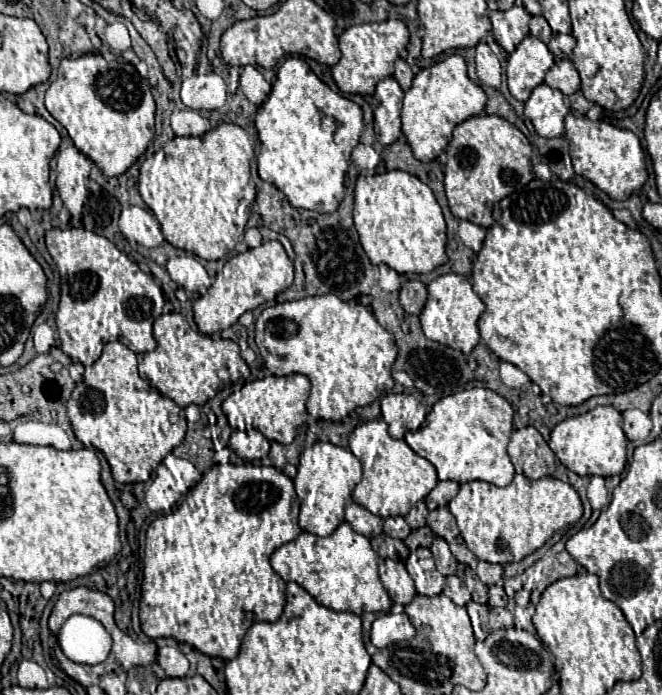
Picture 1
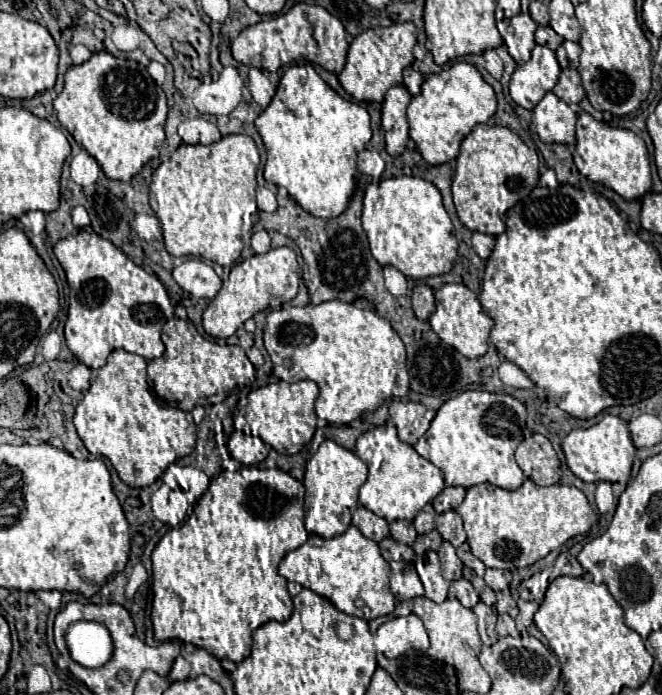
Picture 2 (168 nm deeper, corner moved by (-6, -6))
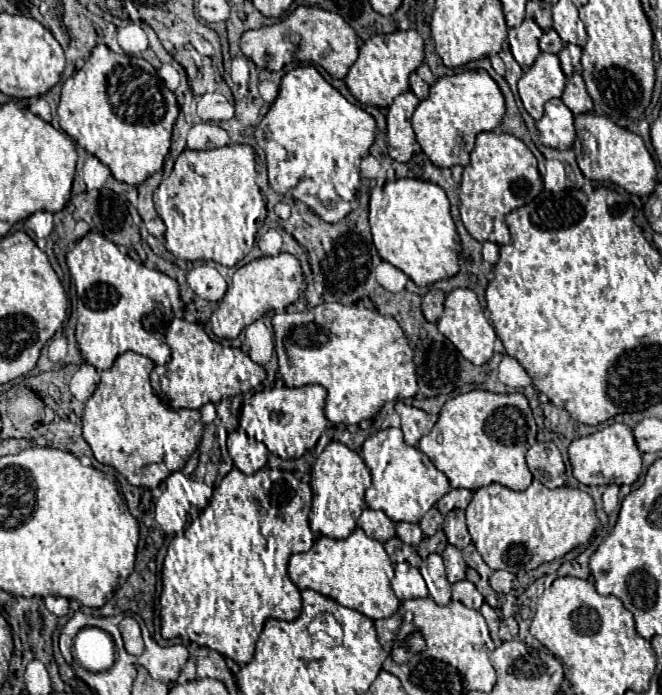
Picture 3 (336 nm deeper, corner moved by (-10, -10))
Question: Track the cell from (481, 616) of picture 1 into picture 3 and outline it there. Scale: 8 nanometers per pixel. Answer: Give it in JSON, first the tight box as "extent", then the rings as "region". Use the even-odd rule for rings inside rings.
{"extent":[480,603,502,647],"region":[[[484,603],[480,608],[480,613],[483,615],[483,617],[486,620],[491,638],[495,646],[496,647],[500,646],[502,644],[502,641],[498,637],[500,619],[496,613],[496,610],[490,607],[488,604]]]}

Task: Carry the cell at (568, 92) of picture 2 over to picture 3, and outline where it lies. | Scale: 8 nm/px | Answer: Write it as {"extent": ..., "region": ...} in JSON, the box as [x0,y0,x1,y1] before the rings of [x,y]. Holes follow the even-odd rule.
{"extent":[562,72,592,114],"region":[[[578,72],[566,78],[566,90],[562,94],[562,102],[572,110],[572,114],[592,112],[592,100],[590,100],[584,80]]]}

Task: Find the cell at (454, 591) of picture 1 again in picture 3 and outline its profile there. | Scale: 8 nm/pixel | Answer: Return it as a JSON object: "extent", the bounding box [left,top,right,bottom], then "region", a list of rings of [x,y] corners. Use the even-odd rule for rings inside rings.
{"extent":[452,580,484,610],"region":[[[460,580],[456,584],[452,584],[452,598],[454,600],[460,600],[464,606],[468,608],[474,608],[474,610],[480,610],[480,606],[484,604],[484,598],[482,594],[476,590],[476,586],[468,580]]]}

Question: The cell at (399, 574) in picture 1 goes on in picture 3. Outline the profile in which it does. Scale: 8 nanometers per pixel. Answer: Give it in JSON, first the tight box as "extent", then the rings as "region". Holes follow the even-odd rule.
{"extent":[392,562,428,602],"region":[[[408,562],[396,564],[396,576],[392,578],[392,590],[400,602],[410,598],[426,598],[428,588],[418,568],[410,566]]]}

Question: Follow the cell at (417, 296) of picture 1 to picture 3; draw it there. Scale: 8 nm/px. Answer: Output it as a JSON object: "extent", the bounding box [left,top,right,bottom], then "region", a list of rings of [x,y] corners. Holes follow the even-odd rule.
{"extent":[422,288,446,322],"region":[[[430,288],[430,292],[422,298],[422,312],[428,318],[428,322],[438,322],[444,312],[444,298],[446,294],[442,290]]]}

